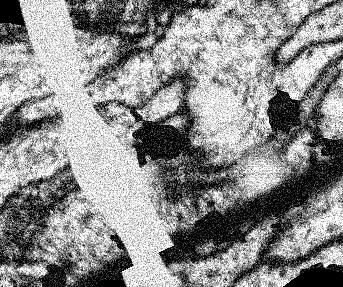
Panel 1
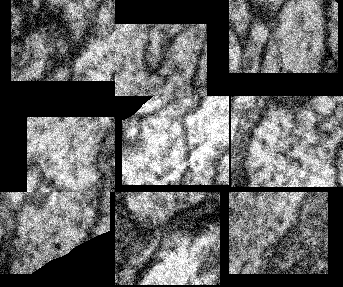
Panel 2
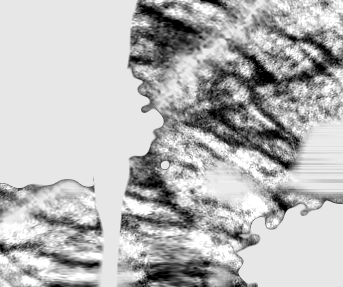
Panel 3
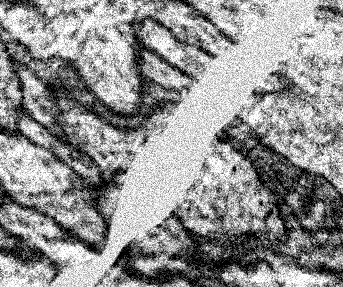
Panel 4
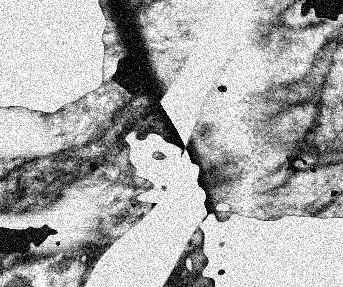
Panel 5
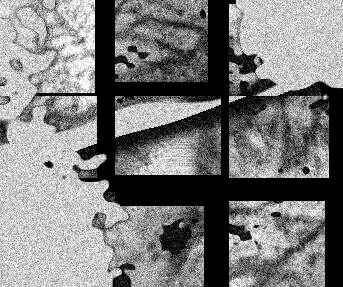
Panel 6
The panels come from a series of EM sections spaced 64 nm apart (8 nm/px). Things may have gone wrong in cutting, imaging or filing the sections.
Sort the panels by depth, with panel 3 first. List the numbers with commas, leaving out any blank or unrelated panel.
3, 1, 5, 4, 2, 6

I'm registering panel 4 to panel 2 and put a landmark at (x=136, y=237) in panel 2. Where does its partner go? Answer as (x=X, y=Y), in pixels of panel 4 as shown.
(x=267, y=216)

